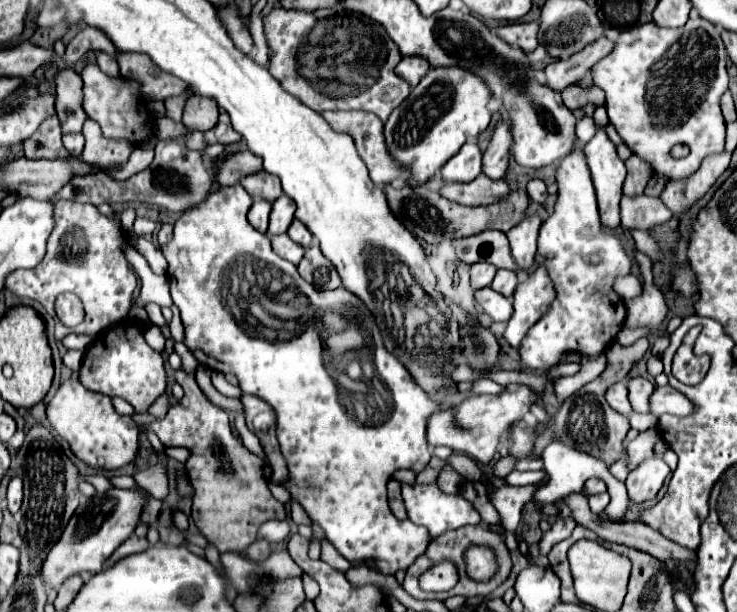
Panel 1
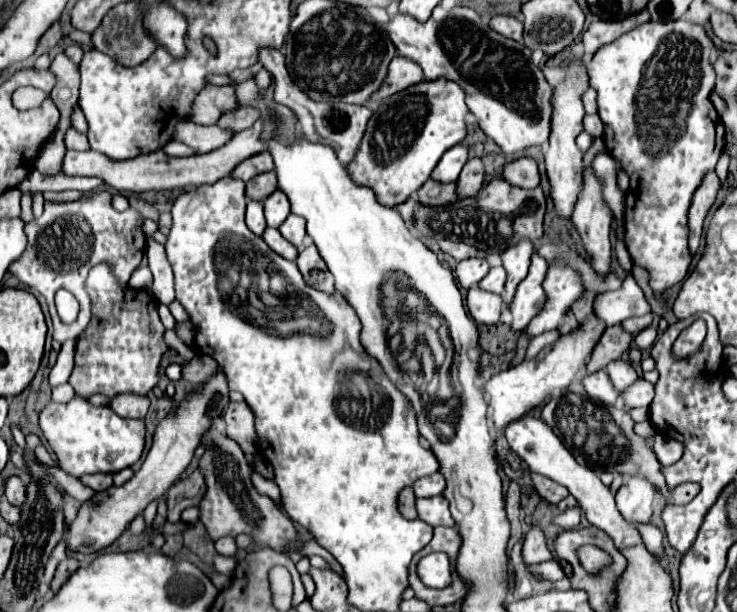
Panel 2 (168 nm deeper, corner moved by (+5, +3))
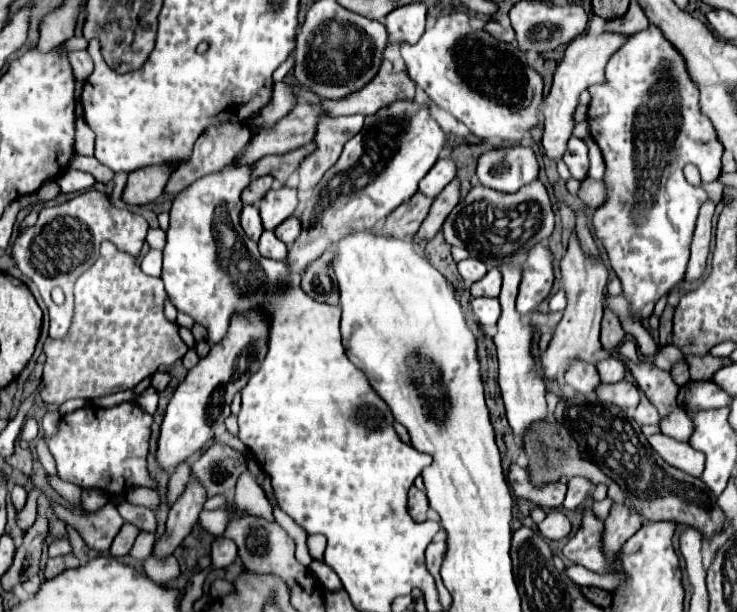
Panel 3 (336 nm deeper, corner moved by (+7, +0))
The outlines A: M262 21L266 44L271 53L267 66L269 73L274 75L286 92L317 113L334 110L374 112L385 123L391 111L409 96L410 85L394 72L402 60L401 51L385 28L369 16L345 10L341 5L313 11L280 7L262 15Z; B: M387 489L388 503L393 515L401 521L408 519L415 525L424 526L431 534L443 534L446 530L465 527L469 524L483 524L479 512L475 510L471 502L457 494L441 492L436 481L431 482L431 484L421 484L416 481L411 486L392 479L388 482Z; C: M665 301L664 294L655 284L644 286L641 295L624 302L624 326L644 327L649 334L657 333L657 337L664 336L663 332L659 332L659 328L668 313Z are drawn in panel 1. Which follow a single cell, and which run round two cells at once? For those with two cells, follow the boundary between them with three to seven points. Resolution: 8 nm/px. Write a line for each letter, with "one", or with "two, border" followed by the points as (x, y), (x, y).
A: one
B: two, border (402, 483), (401, 496), (408, 518)
C: one

